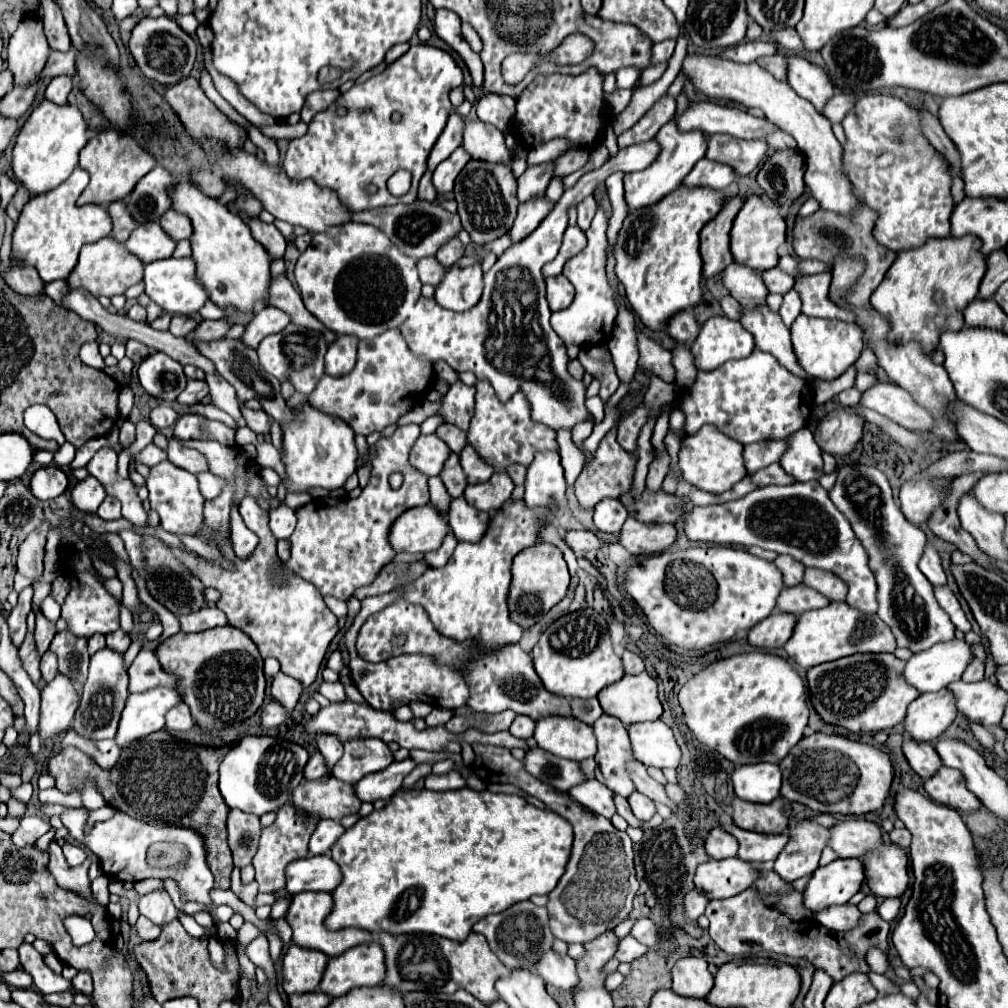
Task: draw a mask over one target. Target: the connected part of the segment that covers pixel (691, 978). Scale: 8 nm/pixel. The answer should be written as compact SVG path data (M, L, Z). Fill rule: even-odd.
M683 958L673 966L673 992L679 996L691 996L691 998L705 998L713 988L713 974L707 970L707 962L703 958Z

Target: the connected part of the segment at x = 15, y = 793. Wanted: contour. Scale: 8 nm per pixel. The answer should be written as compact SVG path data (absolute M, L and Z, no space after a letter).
M23 782L21 786L17 786L17 788L13 788L13 790L11 790L11 796L27 804L27 802L29 802L29 798L31 798L31 792L33 792L31 784L29 784L29 782Z

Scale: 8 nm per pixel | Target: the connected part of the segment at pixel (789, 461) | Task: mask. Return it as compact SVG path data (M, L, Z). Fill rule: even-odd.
M809 428L789 436L789 450L781 456L781 468L797 482L817 480L823 474L821 450Z

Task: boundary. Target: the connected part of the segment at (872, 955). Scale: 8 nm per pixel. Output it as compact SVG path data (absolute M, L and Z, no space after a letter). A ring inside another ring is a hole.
M873 946L871 950L867 950L865 960L867 960L869 968L871 968L873 972L877 972L877 974L883 974L883 972L887 970L887 956L885 956L879 948L875 948L875 946Z

